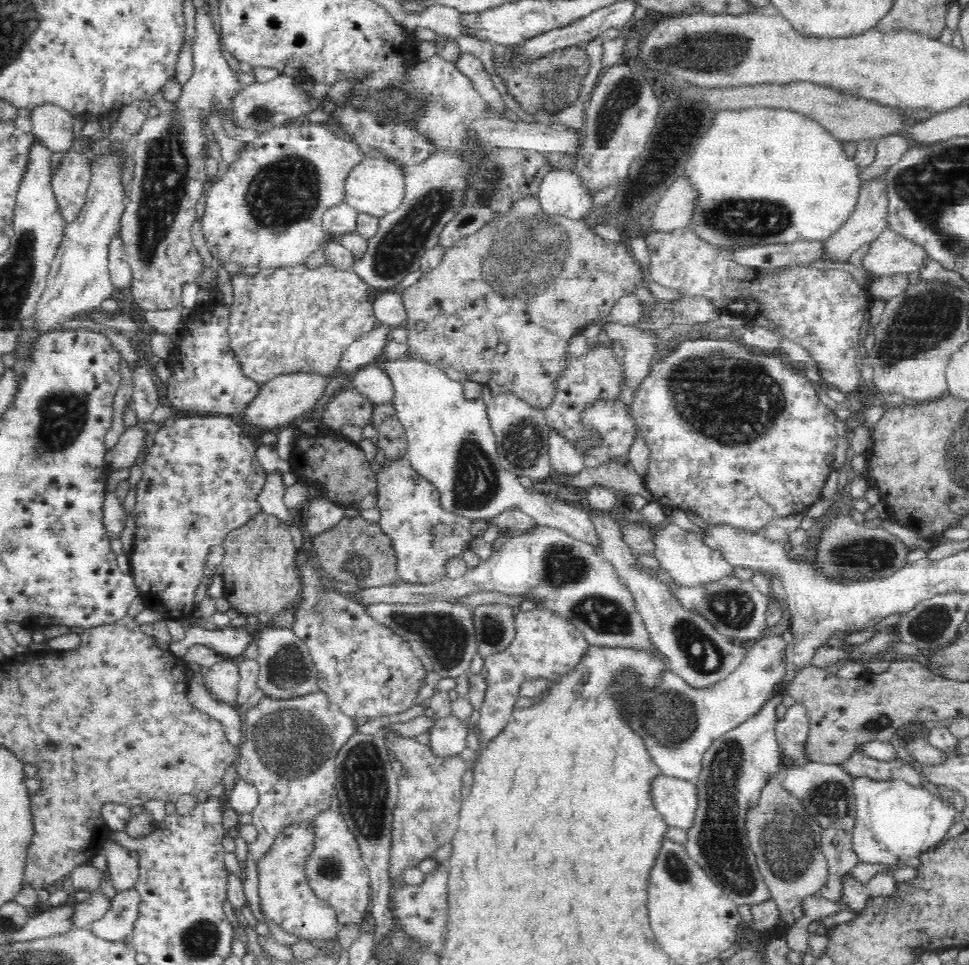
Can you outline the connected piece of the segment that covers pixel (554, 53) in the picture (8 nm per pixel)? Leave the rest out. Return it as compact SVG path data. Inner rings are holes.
M493 44L490 62L492 74L506 86L508 100L516 102L518 108L527 114L526 121L557 121L557 115L574 106L582 96L582 82L590 72L590 60L583 45L570 45L551 50L539 57L526 57L516 63L522 46Z

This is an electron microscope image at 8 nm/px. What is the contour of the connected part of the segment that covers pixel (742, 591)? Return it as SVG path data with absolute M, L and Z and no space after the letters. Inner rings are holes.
M636 556L633 566L635 566L637 572L663 582L680 608L707 620L709 626L716 630L718 634L727 638L732 644L742 646L742 644L748 644L752 640L760 640L764 636L764 630L768 629L768 626L766 626L768 598L758 591L751 580L744 581L736 575L730 574L715 581L688 586L680 585L672 577L667 576L664 567L658 568L658 570L650 570L648 566L644 566L644 562L639 559L639 556Z

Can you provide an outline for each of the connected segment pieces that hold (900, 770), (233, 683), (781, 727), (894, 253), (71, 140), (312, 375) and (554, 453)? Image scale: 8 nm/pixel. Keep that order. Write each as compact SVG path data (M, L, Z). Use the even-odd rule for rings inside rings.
M856 751L847 762L844 770L854 777L868 777L877 781L900 779L916 787L922 787L924 778L918 772L912 772L912 764L899 755L888 760L870 757L866 751Z
M226 657L212 667L203 670L206 689L218 701L236 705L240 674L238 666Z
M797 703L790 706L776 727L779 756L789 758L793 764L808 763L803 753L804 736L808 734L807 710Z
M886 227L870 243L870 252L864 256L862 269L873 276L894 273L911 273L924 268L930 256L918 243Z
M54 103L31 108L32 133L52 152L64 152L77 145L76 117Z
M296 371L290 374L279 374L263 384L258 394L251 400L244 410L243 419L249 426L261 431L278 431L287 427L294 418L314 411L314 404L326 392L328 378L318 372Z
M550 432L549 461L552 471L560 474L562 478L576 478L584 470L583 457L581 457L565 438Z

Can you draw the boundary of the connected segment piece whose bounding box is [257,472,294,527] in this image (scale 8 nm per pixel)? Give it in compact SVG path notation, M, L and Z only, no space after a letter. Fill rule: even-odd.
M283 472L268 474L266 482L258 494L257 502L263 513L280 518L286 527L294 525L294 516L284 504L284 490L288 487L284 480Z

